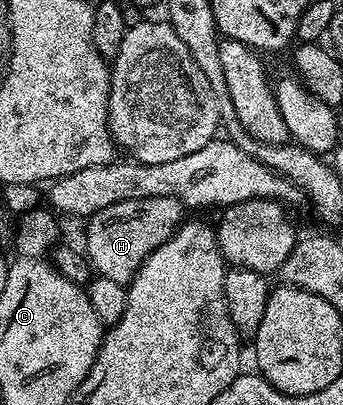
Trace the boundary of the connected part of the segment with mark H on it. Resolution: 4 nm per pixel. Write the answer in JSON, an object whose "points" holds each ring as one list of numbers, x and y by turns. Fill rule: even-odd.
{"points":[[169,196,138,198,130,202,118,202,114,206,106,206,106,210,98,210,94,215,87,217,88,229,84,232,84,244,82,243,89,265,94,269,95,275,111,278,114,282,125,286,131,284,142,262,146,262,150,253,158,250,158,246,162,246,172,237,172,233,185,219,184,215,186,216,184,205,178,202,178,198]]}

